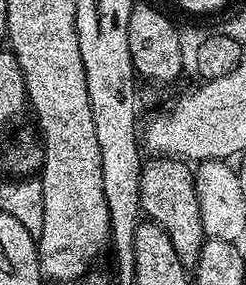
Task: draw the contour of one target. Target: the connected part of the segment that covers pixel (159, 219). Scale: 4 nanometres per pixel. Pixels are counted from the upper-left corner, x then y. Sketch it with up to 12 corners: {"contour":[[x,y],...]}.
{"contour":[[152,156],[140,207],[185,266],[203,250],[192,166]]}

